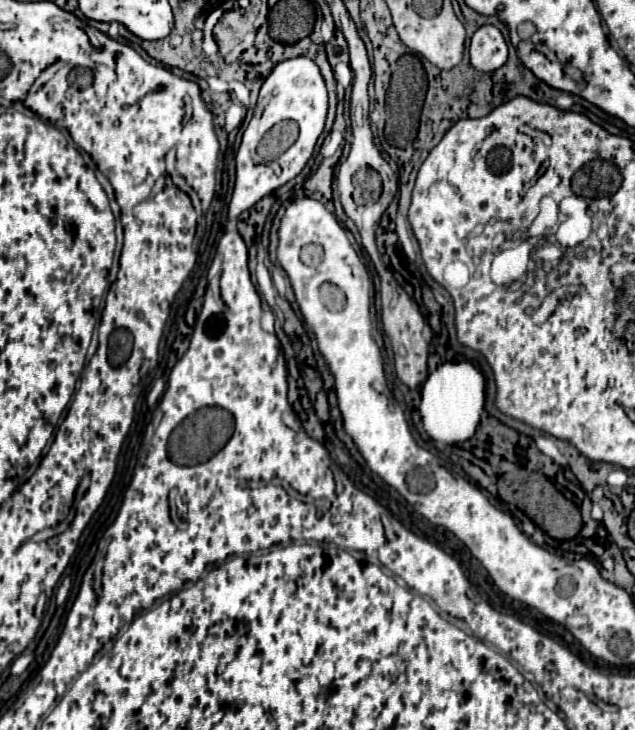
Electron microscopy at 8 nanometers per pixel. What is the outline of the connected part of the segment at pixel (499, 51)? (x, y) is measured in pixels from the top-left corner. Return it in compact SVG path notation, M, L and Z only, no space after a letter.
M480 27L470 41L470 63L476 71L496 71L508 59L508 45L496 27Z

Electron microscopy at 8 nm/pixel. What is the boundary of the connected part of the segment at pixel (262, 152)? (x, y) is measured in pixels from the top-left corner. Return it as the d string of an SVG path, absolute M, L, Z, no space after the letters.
M300 55L294 59L282 61L272 69L272 73L268 75L268 79L264 81L264 85L260 89L254 117L248 123L240 149L236 153L236 185L234 185L232 199L228 205L230 217L238 217L242 211L256 205L264 195L282 187L284 183L294 179L304 169L304 165L308 163L308 159L314 153L314 145L316 145L320 133L324 131L326 111L328 111L326 83L324 83L324 77L322 77L318 65L312 59Z

